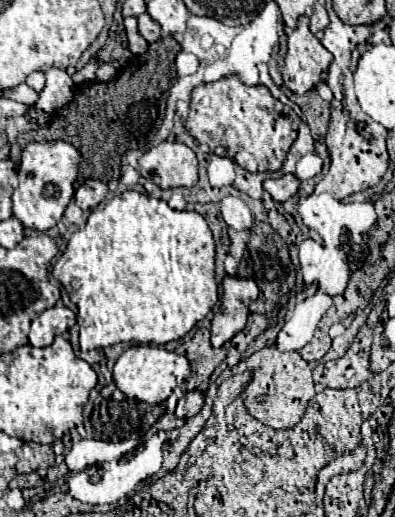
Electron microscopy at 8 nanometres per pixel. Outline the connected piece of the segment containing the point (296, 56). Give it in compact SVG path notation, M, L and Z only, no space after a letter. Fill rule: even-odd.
M299 17L299 25L289 35L289 51L283 67L283 83L295 93L303 95L317 87L321 73L327 71L333 55L309 31L307 17Z

